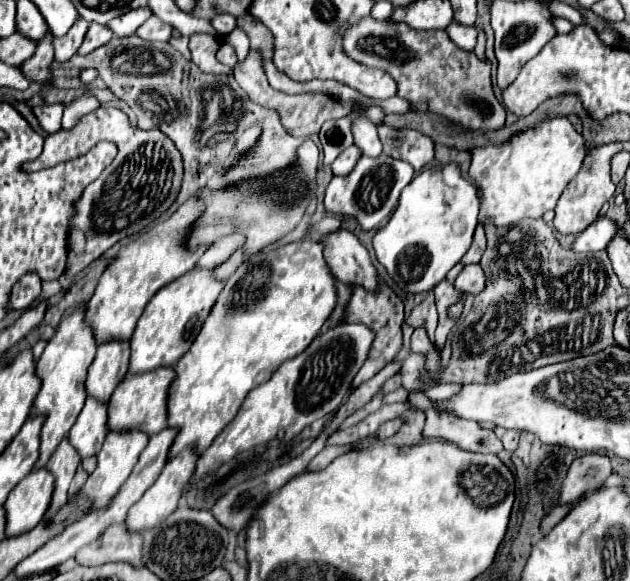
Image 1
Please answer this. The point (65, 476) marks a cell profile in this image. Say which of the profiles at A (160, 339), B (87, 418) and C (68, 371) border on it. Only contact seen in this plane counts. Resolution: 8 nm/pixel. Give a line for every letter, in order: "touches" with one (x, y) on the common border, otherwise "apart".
A: apart
B: touches (74, 448)
C: touches (53, 452)

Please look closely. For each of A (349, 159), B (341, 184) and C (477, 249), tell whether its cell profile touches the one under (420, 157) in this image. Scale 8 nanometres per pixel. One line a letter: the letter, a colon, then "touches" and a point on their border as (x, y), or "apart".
A: apart
B: touches (401, 160)
C: apart

